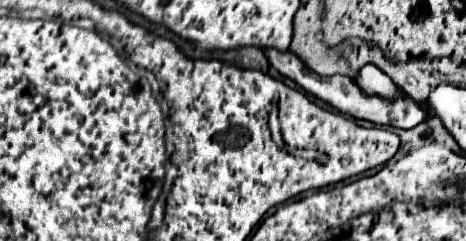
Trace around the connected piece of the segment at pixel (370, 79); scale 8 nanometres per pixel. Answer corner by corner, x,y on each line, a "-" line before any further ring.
367,63
367,65
363,65
361,67
361,71
357,73
357,77
353,77
353,81
355,81
355,85
365,93
365,95
377,95
377,97
381,97
381,99
385,99
385,101
397,101
397,99
403,99
403,97
407,97
405,93
403,93
403,89
399,89
393,81
391,81
391,77
389,75
385,75
379,67
375,67
375,65
371,65
371,63

